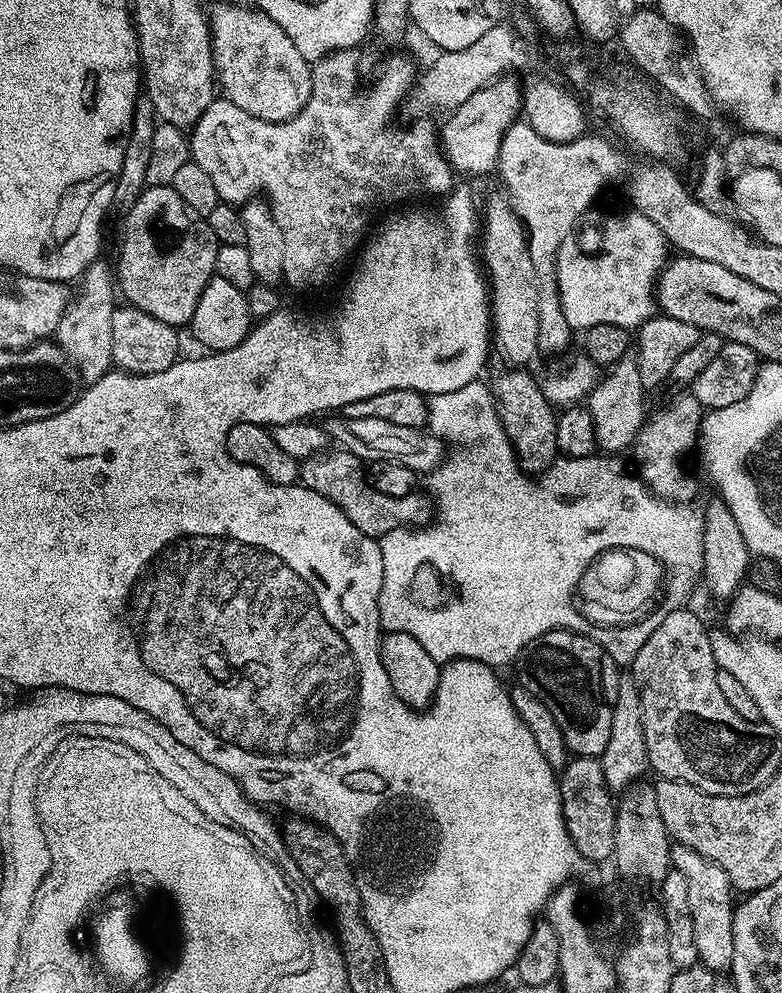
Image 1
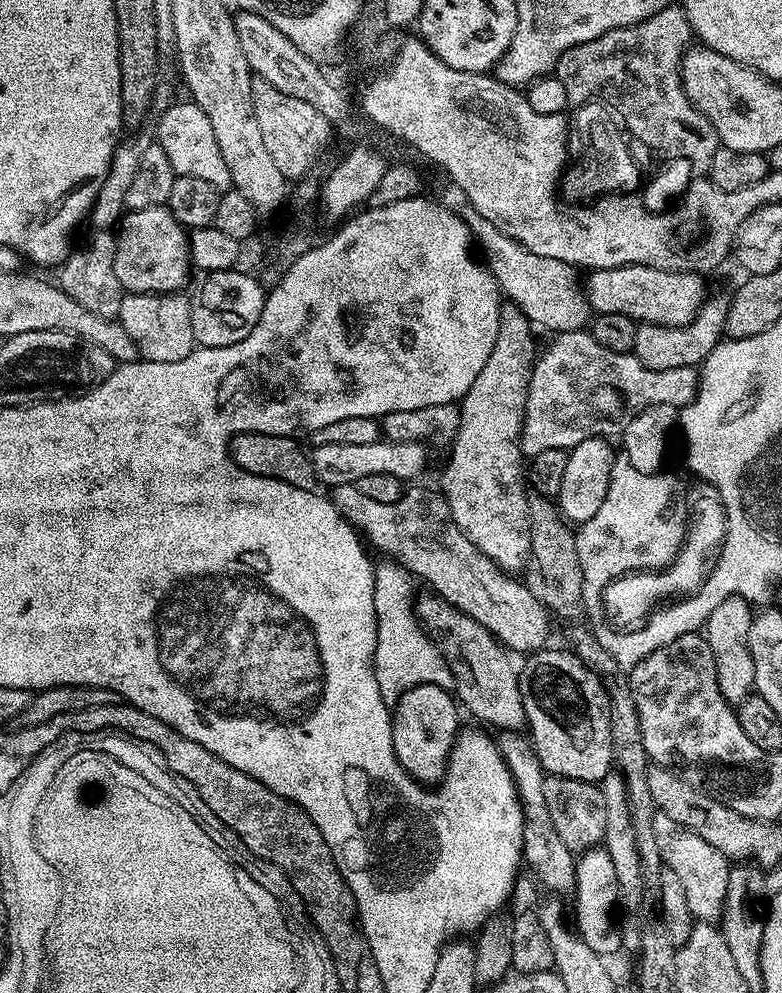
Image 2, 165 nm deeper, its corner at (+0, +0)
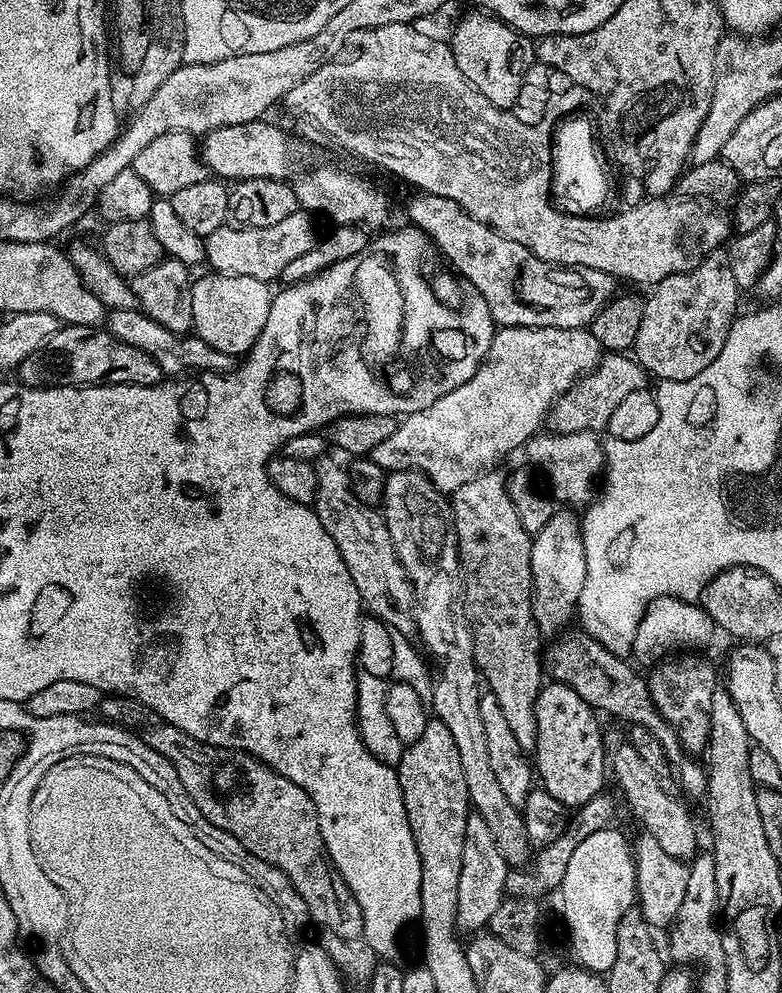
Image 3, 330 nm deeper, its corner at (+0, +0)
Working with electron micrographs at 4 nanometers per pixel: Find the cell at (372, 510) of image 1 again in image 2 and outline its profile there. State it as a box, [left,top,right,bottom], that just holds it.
[330,484,550,654]

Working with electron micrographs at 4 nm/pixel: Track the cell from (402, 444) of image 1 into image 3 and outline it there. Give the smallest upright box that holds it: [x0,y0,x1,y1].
[546,354,650,434]

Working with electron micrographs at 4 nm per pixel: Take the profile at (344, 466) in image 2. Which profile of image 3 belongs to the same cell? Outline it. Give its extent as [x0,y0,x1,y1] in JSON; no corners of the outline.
[370,327,601,494]

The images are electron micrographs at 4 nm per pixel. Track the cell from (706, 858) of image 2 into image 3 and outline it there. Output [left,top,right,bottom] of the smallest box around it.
[603,731,697,862]

